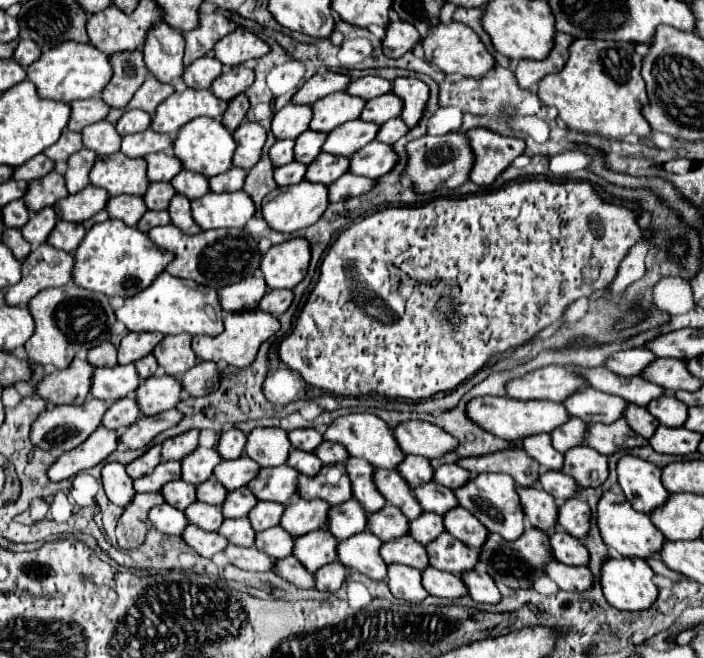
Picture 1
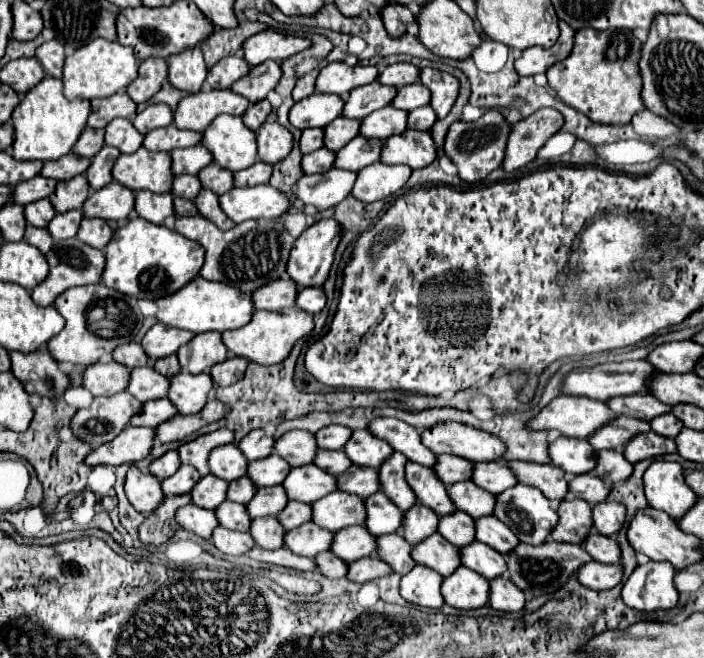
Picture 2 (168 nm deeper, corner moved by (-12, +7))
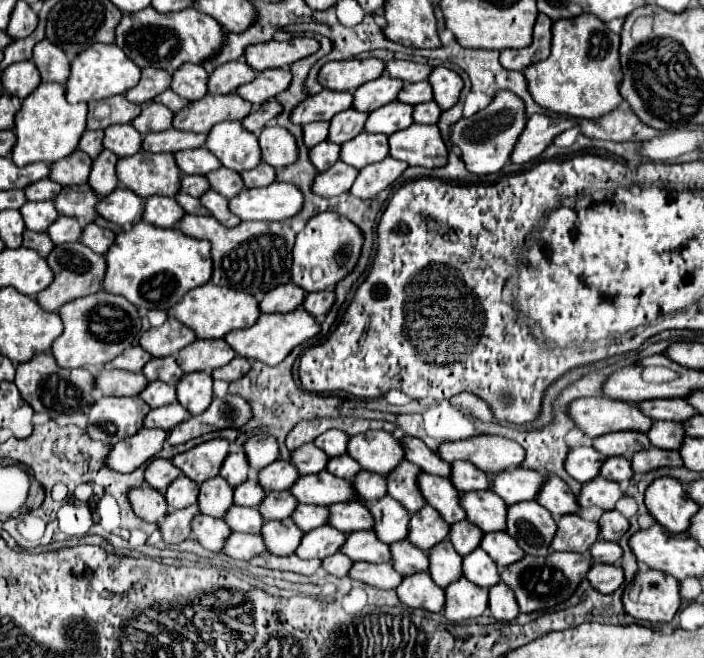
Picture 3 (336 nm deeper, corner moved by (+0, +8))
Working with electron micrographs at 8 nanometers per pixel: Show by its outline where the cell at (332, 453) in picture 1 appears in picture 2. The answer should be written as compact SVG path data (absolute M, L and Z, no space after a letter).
M354 431L350 441L344 445L344 453L356 465L380 469L380 463L384 463L384 459L388 459L394 449L384 443L384 439L376 439L370 431Z

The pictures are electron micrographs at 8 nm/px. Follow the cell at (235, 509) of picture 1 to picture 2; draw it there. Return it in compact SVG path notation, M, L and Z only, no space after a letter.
M282 485L276 487L260 487L252 503L248 503L248 513L252 519L266 517L266 515L278 515L288 503L288 495Z

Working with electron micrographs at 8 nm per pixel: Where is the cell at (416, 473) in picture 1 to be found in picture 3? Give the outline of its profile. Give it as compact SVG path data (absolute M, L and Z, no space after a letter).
M452 462L450 464L450 482L458 492L468 492L468 490L486 490L488 488L488 476L482 470L476 470L472 462Z

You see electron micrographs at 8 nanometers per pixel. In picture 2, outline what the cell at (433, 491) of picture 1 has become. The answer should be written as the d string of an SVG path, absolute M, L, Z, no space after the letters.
M472 481L464 483L454 483L448 487L448 493L454 501L454 505L460 511L466 511L474 519L480 519L484 515L494 515L494 505L496 505L496 495L476 487Z

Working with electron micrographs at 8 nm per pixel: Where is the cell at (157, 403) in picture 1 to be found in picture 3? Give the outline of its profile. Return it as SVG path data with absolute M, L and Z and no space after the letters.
M206 372L184 374L176 384L176 398L190 414L200 414L212 402L212 376Z

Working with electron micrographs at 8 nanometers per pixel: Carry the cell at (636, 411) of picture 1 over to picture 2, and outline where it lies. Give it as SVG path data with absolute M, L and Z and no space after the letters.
M672 413L670 415L660 415L660 417L652 419L650 425L652 425L652 431L656 431L658 435L664 435L664 437L670 437L670 439L676 439L676 435L682 429L680 419L676 419Z

